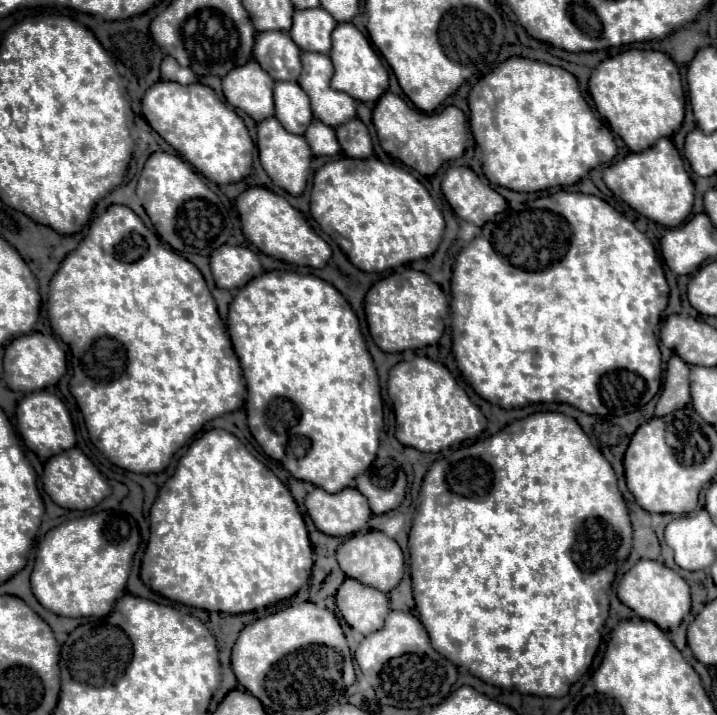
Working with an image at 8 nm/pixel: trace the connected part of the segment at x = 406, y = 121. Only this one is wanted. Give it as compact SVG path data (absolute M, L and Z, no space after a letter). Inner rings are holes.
M386 92L372 114L372 122L380 140L380 146L384 152L388 152L392 158L400 160L402 164L410 166L422 176L432 176L436 170L450 160L456 160L466 150L468 140L468 122L460 108L446 106L440 112L426 114L412 106L408 106L400 96Z

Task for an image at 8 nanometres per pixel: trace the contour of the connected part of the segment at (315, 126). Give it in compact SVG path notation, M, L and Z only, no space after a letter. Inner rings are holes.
M312 120L304 138L308 140L314 156L336 156L340 152L340 144L330 126L320 120Z

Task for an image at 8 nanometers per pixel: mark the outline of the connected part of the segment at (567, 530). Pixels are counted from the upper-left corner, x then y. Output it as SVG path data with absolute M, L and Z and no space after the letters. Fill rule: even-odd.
M538 412L516 420L498 434L475 441L470 446L454 450L450 456L436 460L428 468L420 488L420 506L410 530L410 572L416 600L416 612L424 624L436 652L452 660L452 664L466 668L470 674L486 684L516 690L534 696L566 696L570 686L590 668L600 644L600 630L608 618L608 590L618 566L628 558L632 546L632 524L628 524L628 510L616 486L616 474L602 452L582 432L580 424L560 412Z

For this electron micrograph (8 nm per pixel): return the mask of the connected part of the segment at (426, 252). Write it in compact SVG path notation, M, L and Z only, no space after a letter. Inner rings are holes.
M342 156L318 168L314 174L310 214L320 224L320 228L342 248L350 262L364 272L384 272L420 258L428 258L436 252L444 234L442 212L434 204L428 190L404 168L380 162L378 158L352 160Z

